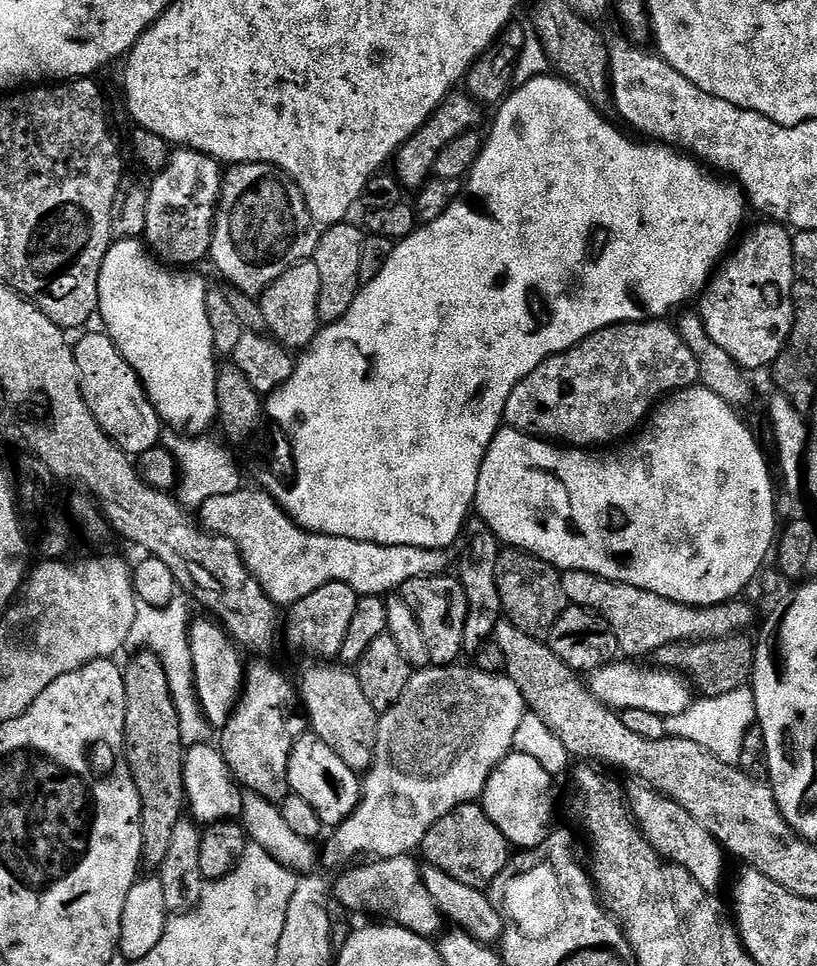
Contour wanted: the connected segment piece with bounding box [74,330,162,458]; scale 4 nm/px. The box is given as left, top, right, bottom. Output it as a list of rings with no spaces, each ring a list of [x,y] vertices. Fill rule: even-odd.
[[[85,331],[79,341],[74,344],[76,361],[78,362],[78,378],[80,389],[84,395],[86,406],[90,406],[90,414],[98,422],[98,426],[129,456],[137,458],[144,451],[159,445],[162,440],[162,421],[156,413],[156,407],[148,400],[148,393],[138,374],[122,358],[116,349],[116,343],[103,331]]]

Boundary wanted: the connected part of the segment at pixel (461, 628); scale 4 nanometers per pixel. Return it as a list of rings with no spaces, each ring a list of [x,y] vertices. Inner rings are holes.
[[[455,575],[427,576],[426,578],[410,578],[398,589],[399,595],[414,610],[418,618],[418,626],[422,626],[422,638],[426,638],[428,659],[436,666],[452,666],[462,656],[464,647],[464,631],[466,630],[466,590],[462,590],[459,579]]]

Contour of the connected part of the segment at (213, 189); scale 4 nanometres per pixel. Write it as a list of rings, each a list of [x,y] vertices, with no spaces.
[[[180,148],[173,151],[168,165],[151,179],[152,184],[147,185],[146,230],[143,234],[147,247],[168,266],[196,266],[199,260],[207,261],[212,251],[216,205],[220,202],[220,161],[193,148]]]

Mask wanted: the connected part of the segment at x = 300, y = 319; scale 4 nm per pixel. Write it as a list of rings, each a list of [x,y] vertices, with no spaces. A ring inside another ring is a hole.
[[[314,262],[295,264],[283,272],[259,297],[262,318],[266,318],[266,329],[289,350],[303,350],[311,344],[322,325],[318,318],[318,290],[322,290],[322,278],[318,278],[318,266]]]

